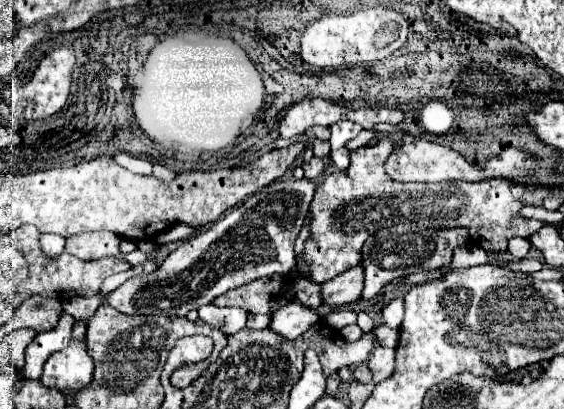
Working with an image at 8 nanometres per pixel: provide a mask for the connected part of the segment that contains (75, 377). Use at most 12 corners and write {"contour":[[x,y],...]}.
{"contour":[[72,339],[44,365],[42,383],[78,391],[92,379],[86,339]]}

